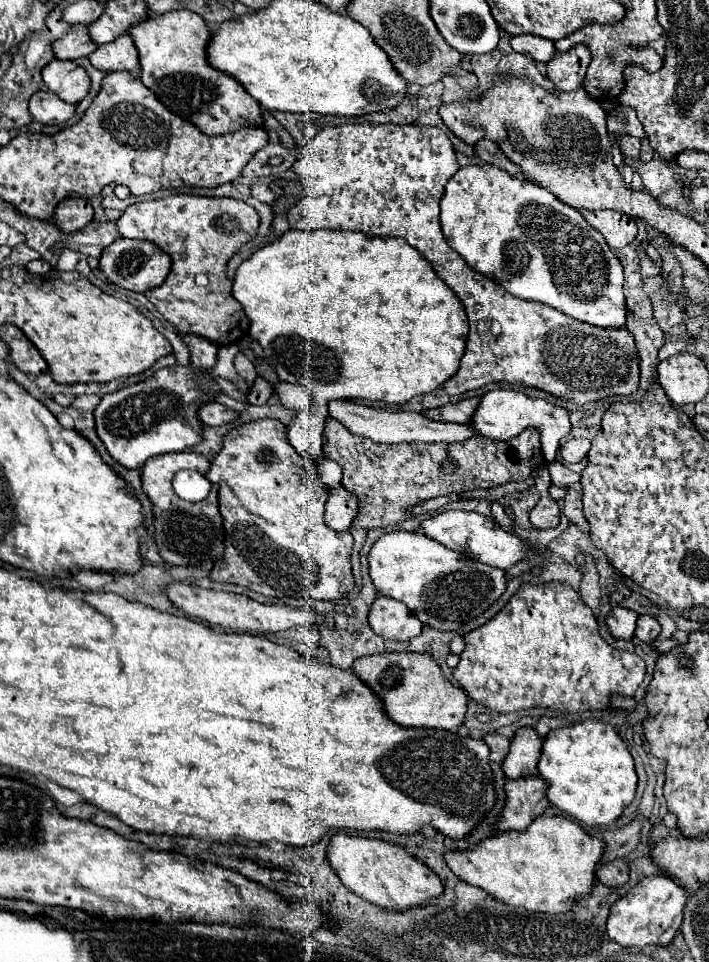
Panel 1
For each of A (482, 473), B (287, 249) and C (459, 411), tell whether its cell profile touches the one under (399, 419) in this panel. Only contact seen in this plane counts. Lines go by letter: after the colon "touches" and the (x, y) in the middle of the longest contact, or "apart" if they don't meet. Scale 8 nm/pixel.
A: touches (394, 443)
B: touches (336, 399)
C: touches (443, 421)

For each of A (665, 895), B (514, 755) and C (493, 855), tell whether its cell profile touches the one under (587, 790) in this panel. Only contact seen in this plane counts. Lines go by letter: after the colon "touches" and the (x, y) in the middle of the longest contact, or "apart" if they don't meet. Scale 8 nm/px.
A: apart
B: touches (539, 758)
C: touches (568, 816)

